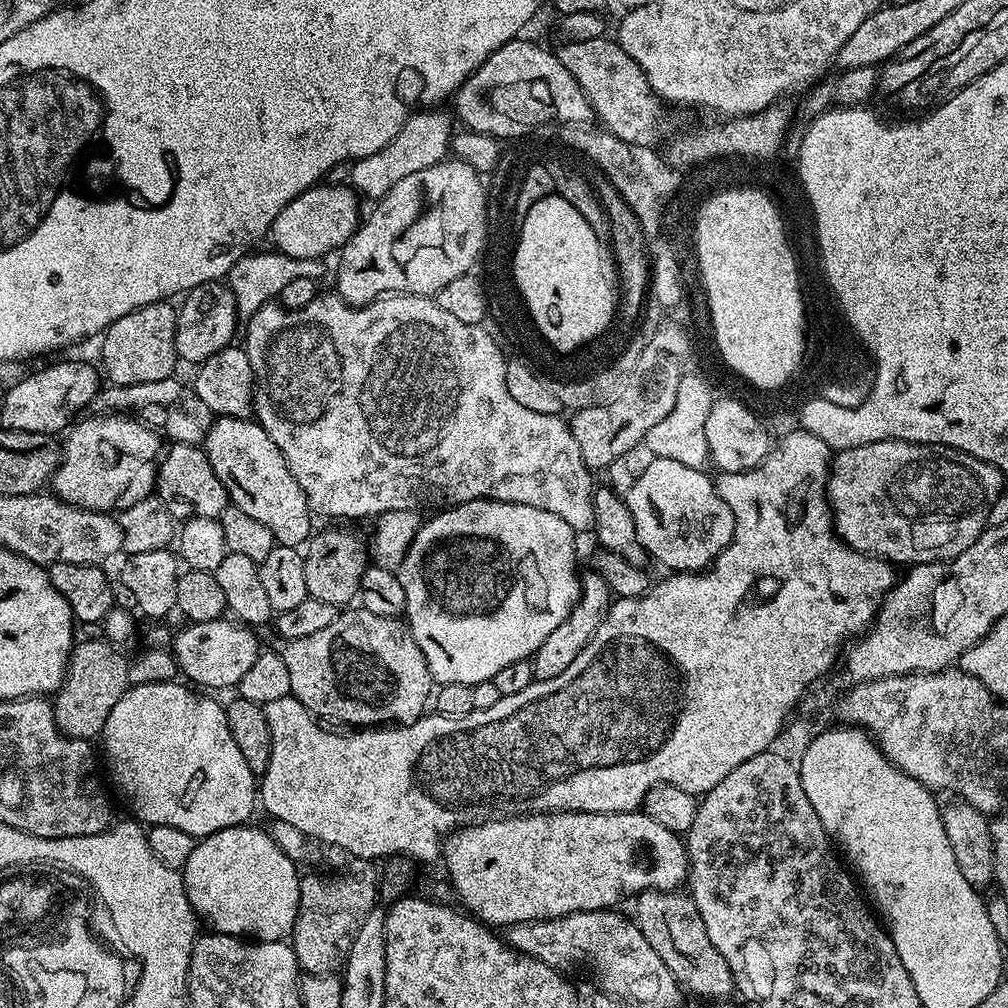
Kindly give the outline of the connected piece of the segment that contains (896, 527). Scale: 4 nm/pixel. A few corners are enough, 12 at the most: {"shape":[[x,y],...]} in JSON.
{"shape":[[944,444],[831,457],[841,541],[893,565],[953,560],[1005,477]]}

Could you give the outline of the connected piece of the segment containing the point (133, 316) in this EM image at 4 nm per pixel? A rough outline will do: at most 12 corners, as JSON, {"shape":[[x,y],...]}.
{"shape":[[147,304],[102,333],[113,385],[175,373],[176,314]]}

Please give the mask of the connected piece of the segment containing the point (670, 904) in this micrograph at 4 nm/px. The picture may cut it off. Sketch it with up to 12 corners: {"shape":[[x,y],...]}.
{"shape":[[680,890],[635,897],[636,925],[685,993],[736,992]]}

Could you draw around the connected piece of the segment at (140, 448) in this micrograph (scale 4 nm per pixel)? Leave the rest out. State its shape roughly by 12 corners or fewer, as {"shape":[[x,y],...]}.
{"shape":[[127,414],[77,419],[50,488],[111,513],[153,495],[162,440]]}

